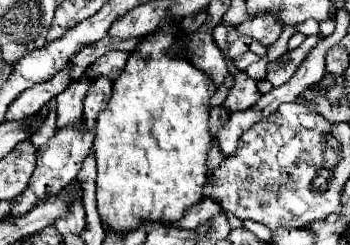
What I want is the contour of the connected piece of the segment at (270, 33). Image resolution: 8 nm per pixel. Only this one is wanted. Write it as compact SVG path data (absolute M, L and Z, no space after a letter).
M248 18L236 30L242 36L258 40L264 46L270 46L270 44L274 44L278 40L278 36L282 32L282 26L274 26L274 22L270 22L270 18Z

